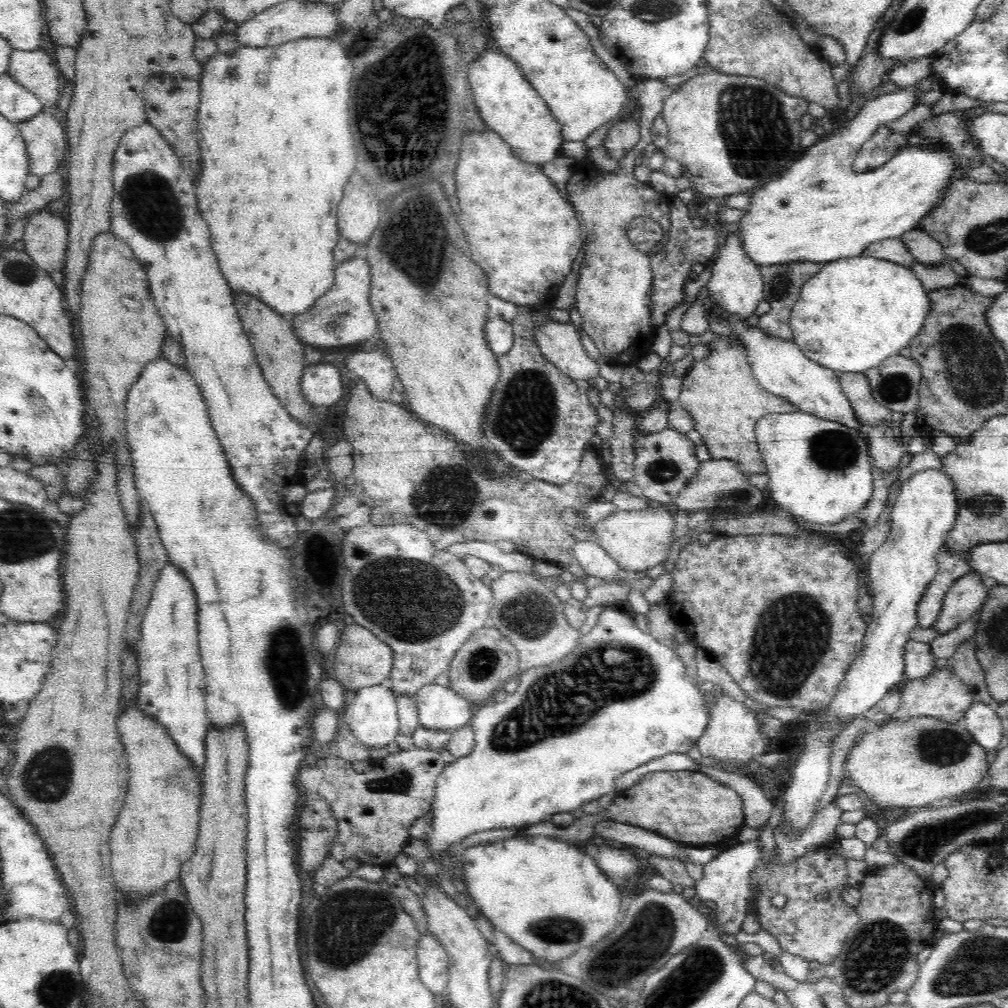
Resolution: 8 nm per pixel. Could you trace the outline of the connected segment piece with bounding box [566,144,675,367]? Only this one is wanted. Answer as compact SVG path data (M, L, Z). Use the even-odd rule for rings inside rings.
M636 144L622 160L618 161L619 169L615 173L592 168L592 179L590 172L586 172L570 176L566 182L568 198L578 214L585 239L584 260L580 264L575 300L575 306L581 314L581 326L599 348L605 361L627 367L628 364L640 360L641 355L650 350L656 331L655 324L652 324L652 297L650 297L653 280L650 257L654 253L650 250L644 254L634 248L628 238L628 224L632 218L638 216L649 216L658 222L660 218L670 218L670 210L675 202L673 196L659 193L649 183L642 183L634 177L633 170L636 166L634 160L636 157L643 157L644 152L644 146Z

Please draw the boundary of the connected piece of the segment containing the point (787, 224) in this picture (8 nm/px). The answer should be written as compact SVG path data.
M912 86L870 99L860 107L856 116L831 138L807 147L804 155L796 159L787 171L754 192L750 207L744 210L747 213L738 222L737 231L750 259L759 266L792 261L829 263L862 255L867 245L872 242L900 237L904 232L919 227L922 218L943 200L944 190L953 180L952 176L956 172L953 152L948 153L940 148L935 150L930 145L906 146L894 154L886 164L872 171L856 172L852 168L852 162L864 142L868 142L880 126L886 126L888 122L894 122L912 108L916 108L919 105L918 94L922 94L922 90Z

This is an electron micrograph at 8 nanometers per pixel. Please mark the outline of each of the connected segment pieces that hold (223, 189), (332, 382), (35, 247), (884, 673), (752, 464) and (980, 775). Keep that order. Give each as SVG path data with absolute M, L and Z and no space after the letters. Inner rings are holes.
M340 33L331 38L298 38L284 42L280 46L265 48L240 47L236 53L226 56L217 54L202 67L200 78L200 104L197 112L197 129L199 130L199 149L202 160L202 172L196 178L193 187L198 199L198 210L201 217L208 222L211 234L211 245L218 264L233 292L234 298L253 296L263 302L274 312L282 316L298 316L314 306L314 302L324 296L334 284L335 261L332 250L341 238L338 232L337 212L340 201L344 199L343 188L357 175L357 150L349 125L348 101L349 88L352 82L354 65L351 49L340 45Z
M326 362L307 364L300 388L312 406L330 406L342 398L344 386L338 366Z
M47 209L34 211L27 216L23 240L25 253L38 268L48 273L63 270L68 229L62 217Z
M938 469L924 470L914 474L902 486L895 500L891 511L891 530L888 539L883 546L880 546L871 555L868 573L873 600L873 613L870 624L867 625L866 634L862 640L863 646L856 660L852 662L850 670L847 672L845 680L839 685L837 693L832 700L822 710L822 714L815 719L805 719L804 736L799 742L798 752L794 758L794 764L788 769L786 778L789 785L784 791L782 806L784 806L782 820L787 830L802 830L806 828L814 816L818 814L818 800L824 796L828 790L828 780L830 780L830 756L832 756L832 744L841 733L840 722L846 716L860 716L862 712L870 710L872 706L878 704L891 690L896 688L896 684L906 681L905 664L903 659L905 644L911 639L910 633L917 623L917 608L919 600L922 598L926 587L938 572L937 555L943 548L943 538L949 534L956 522L958 512L958 501L956 490L951 479L948 479L942 471Z
M713 334L705 339L708 347L710 347L710 354L704 360L694 362L691 372L683 380L682 393L678 404L693 417L696 424L695 430L702 435L703 444L708 448L712 459L732 460L748 475L765 474L767 473L767 467L758 450L755 436L755 427L758 420L771 413L782 415L797 412L799 409L784 397L764 391L752 374L744 347L735 335Z
M918 716L909 720L890 719L873 732L863 732L849 752L843 773L860 788L860 792L879 807L926 807L956 801L960 796L982 785L989 765L986 751L976 741L963 723L951 723L932 716Z

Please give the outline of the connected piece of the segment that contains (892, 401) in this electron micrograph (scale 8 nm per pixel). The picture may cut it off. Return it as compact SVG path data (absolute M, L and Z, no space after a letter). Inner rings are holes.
M900 354L886 358L880 366L863 372L874 401L899 413L912 413L919 406L920 365Z

